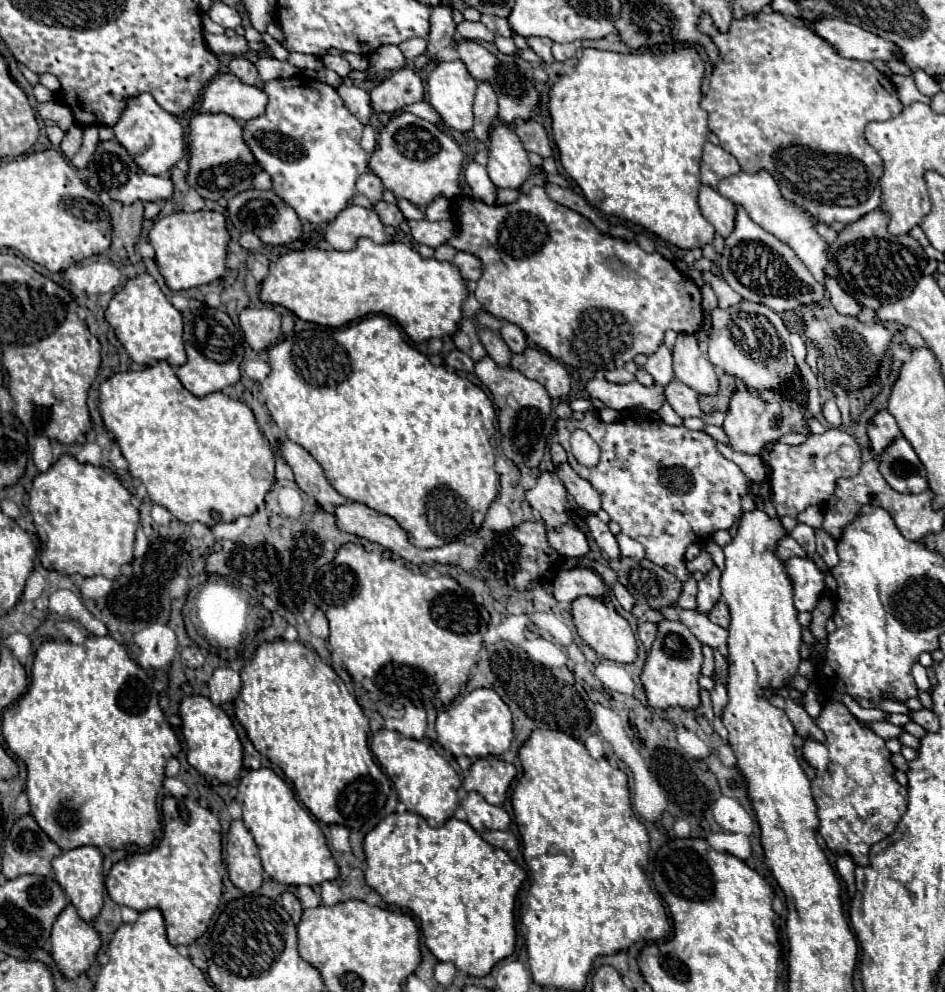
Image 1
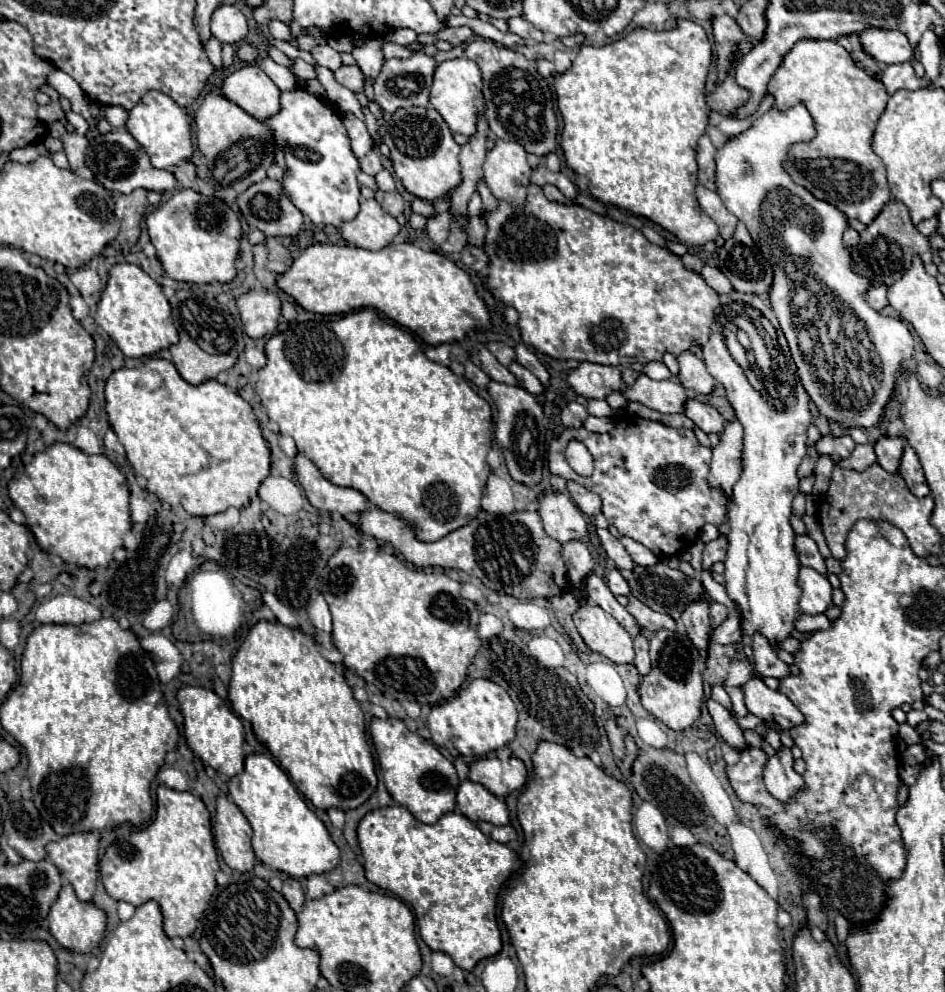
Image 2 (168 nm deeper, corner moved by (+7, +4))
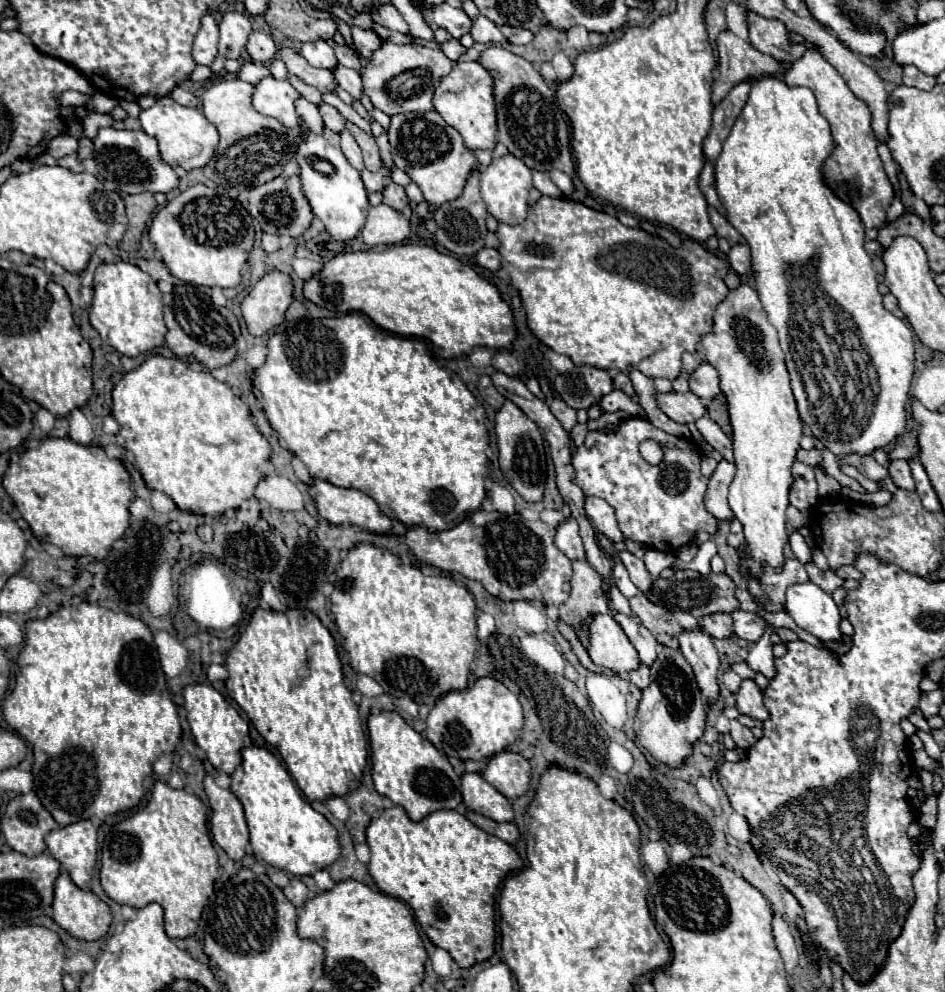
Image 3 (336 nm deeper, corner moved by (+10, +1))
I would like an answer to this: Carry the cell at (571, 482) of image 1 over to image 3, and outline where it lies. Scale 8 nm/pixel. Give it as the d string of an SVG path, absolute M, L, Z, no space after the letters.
M589 496L585 500L585 510L587 510L587 516L593 522L593 526L599 532L603 532L609 540L613 540L613 542L623 542L625 540L623 532L619 532L619 524L615 520L615 510L605 500Z

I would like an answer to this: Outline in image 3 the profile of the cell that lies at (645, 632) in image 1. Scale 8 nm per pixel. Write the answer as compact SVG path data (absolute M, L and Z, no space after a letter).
M641 664L639 670L635 670L635 672L629 674L629 682L635 684L639 690L645 690L647 684L649 684L649 668L645 664Z

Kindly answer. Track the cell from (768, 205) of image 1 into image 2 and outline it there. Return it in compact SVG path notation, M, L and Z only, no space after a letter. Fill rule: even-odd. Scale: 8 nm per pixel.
M802 105L788 111L770 109L766 115L756 119L750 129L742 131L718 149L716 187L728 211L744 221L762 255L774 267L770 303L810 399L826 419L832 419L842 427L872 427L880 421L882 407L892 395L900 363L914 353L914 339L900 319L882 317L864 301L864 291L872 287L872 283L850 269L850 253L842 243L842 233L848 227L846 215L830 203L814 199L804 187L798 187L782 167L788 147L796 141L810 141L812 137L814 123ZM806 279L816 279L818 285L806 285Z

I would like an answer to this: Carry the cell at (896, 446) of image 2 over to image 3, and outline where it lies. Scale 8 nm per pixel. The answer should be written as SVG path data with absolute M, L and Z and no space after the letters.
M893 460L891 466L889 466L889 472L891 472L891 480L899 488L915 490L915 480L911 476L911 468L909 468L909 462L907 460Z

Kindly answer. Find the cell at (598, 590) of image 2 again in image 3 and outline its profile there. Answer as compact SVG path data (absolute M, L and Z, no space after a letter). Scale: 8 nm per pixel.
M613 612L613 618L621 624L621 628L627 634L627 638L631 640L631 644L635 644L641 662L651 668L651 664L655 662L655 656L657 656L657 646L659 646L659 642L653 638L653 634L643 624L639 624L637 620L633 620L625 614Z

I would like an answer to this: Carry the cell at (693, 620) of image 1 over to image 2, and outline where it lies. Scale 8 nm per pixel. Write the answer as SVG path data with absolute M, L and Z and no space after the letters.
M730 615L722 625L718 625L718 629L712 631L710 639L718 645L730 645L742 639L742 631L740 631L740 617L738 615Z

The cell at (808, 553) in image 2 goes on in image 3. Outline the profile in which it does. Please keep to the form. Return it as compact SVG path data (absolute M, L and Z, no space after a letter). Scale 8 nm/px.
M813 562L811 564L807 564L805 566L807 568L807 574L809 574L809 578L811 578L811 582L813 584L817 584L821 590L825 590L827 594L833 594L833 590L835 588L839 588L839 586L843 586L843 578L839 578L835 572L823 572L823 570L819 570Z

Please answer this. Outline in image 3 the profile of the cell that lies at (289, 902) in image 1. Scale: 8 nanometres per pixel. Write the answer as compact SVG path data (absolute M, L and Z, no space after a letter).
M291 878L289 886L283 888L283 892L285 892L285 896L287 896L295 906L301 906L301 904L309 898L309 890L307 890L307 886L305 886L299 878Z

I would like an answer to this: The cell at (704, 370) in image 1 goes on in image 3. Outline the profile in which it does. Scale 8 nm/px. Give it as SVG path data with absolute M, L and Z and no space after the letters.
M703 362L695 370L695 374L689 376L689 386L691 386L691 392L703 400L713 400L715 396L721 394L719 374L709 362Z

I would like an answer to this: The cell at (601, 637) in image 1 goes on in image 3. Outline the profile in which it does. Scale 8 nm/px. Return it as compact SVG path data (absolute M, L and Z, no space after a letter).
M597 614L589 624L589 656L597 666L617 674L639 668L641 660L635 646L611 614Z

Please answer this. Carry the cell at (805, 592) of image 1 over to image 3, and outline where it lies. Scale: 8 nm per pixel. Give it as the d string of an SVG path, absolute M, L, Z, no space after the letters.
M813 582L787 588L787 614L795 624L823 642L841 642L841 616L833 598Z

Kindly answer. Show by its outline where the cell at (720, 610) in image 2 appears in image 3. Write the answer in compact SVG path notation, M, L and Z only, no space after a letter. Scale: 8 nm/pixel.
M715 614L715 616L703 616L701 628L711 638L731 638L733 632L733 618L731 614Z

